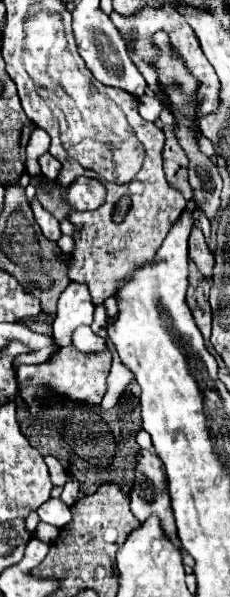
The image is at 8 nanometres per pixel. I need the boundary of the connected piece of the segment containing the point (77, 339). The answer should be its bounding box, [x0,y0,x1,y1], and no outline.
[72,326,106,354]

